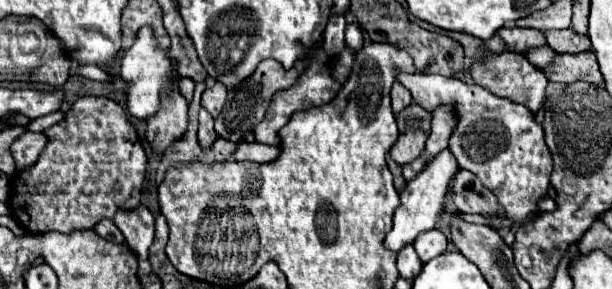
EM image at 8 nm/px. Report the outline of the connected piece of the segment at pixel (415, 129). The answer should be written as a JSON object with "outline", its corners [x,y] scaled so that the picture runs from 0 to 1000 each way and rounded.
{"outline":[[[680,356],[667,363],[660,384],[647,398],[654,474],[637,516],[637,543],[650,571],[663,571],[673,550],[686,543],[693,522],[693,495],[703,467],[703,419],[706,391],[683,370]]]}

